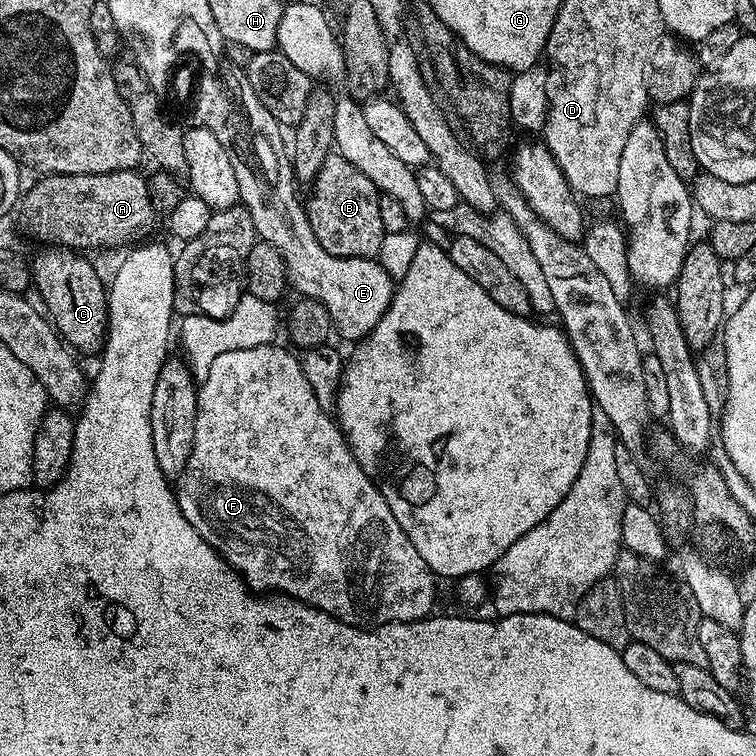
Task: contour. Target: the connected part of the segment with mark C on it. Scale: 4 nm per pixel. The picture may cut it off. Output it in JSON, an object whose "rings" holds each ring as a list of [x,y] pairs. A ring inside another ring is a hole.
{"rings":[[[44,246],[39,250],[41,252],[36,257],[31,257],[30,260],[32,284],[40,291],[40,296],[44,299],[42,308],[48,319],[52,321],[52,327],[59,332],[60,339],[77,353],[99,353],[104,346],[104,337],[108,334],[108,290],[105,277],[103,280],[96,273],[95,266],[84,257],[87,255],[81,254],[79,251],[59,246]]]}

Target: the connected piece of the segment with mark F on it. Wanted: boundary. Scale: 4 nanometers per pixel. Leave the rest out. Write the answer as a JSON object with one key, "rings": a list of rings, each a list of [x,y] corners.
{"rings":[[[275,343],[259,344],[253,348],[230,350],[226,354],[218,354],[214,362],[203,373],[204,384],[199,385],[196,394],[196,406],[200,410],[200,421],[194,426],[194,446],[190,450],[190,458],[186,462],[186,470],[178,478],[176,501],[180,503],[182,514],[198,530],[205,542],[223,558],[231,568],[236,569],[244,577],[244,583],[257,594],[283,594],[300,600],[325,612],[344,624],[354,624],[358,628],[375,628],[377,624],[408,624],[411,620],[423,620],[433,611],[432,603],[436,600],[437,577],[422,562],[422,554],[414,550],[414,542],[406,538],[406,530],[398,526],[398,518],[386,506],[386,498],[382,498],[377,481],[371,480],[358,466],[354,454],[344,440],[340,425],[324,409],[318,406],[318,398],[314,398],[314,390],[310,390],[310,382],[306,382],[306,374],[302,374],[302,366],[295,355],[291,356],[284,348],[276,348]]]}

